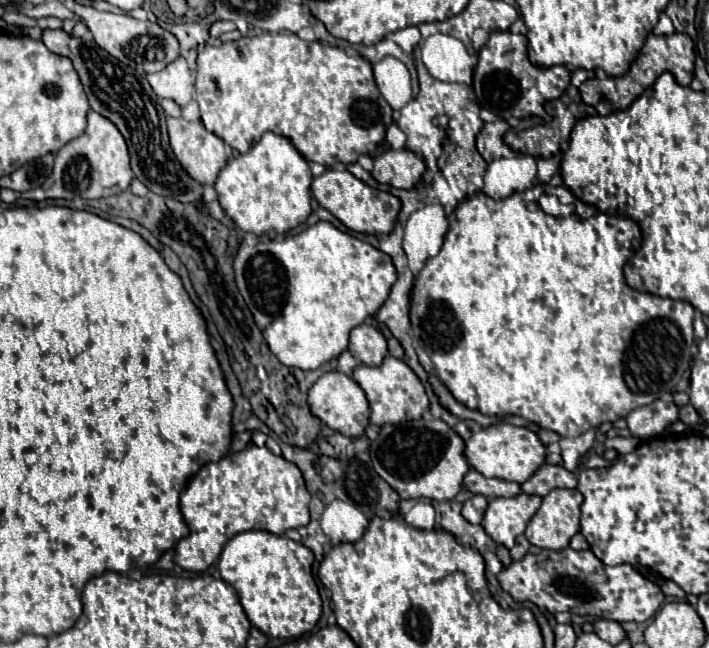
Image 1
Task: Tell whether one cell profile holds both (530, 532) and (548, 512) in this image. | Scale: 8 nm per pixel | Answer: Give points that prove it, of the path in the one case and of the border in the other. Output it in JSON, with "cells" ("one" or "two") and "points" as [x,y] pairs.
{"cells":"one","points":[[529,531],[548,533]]}

